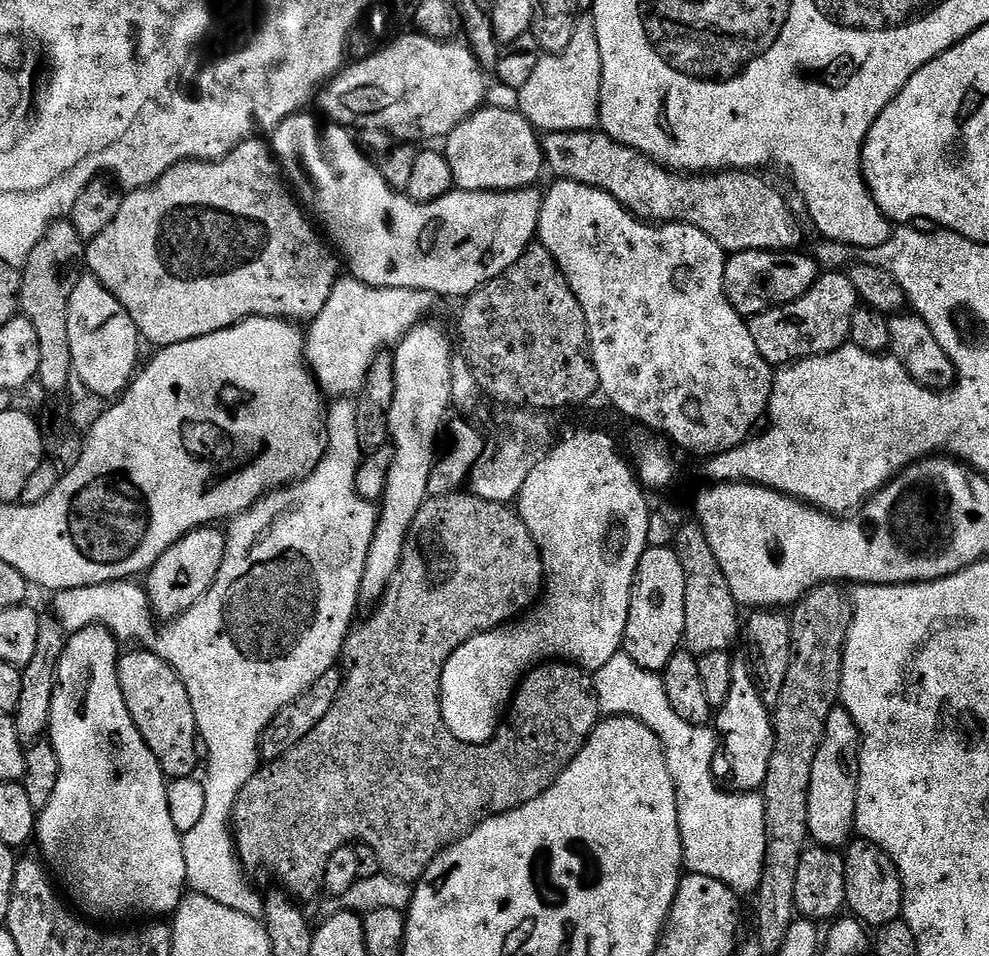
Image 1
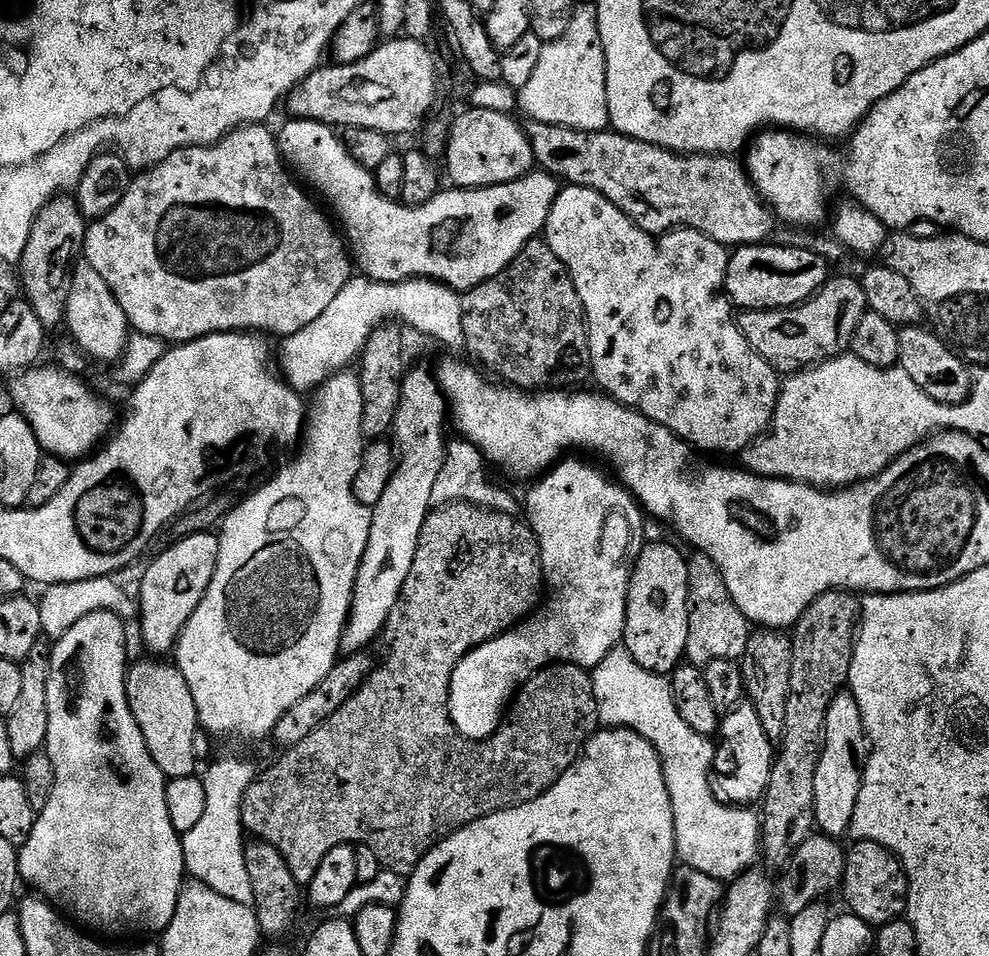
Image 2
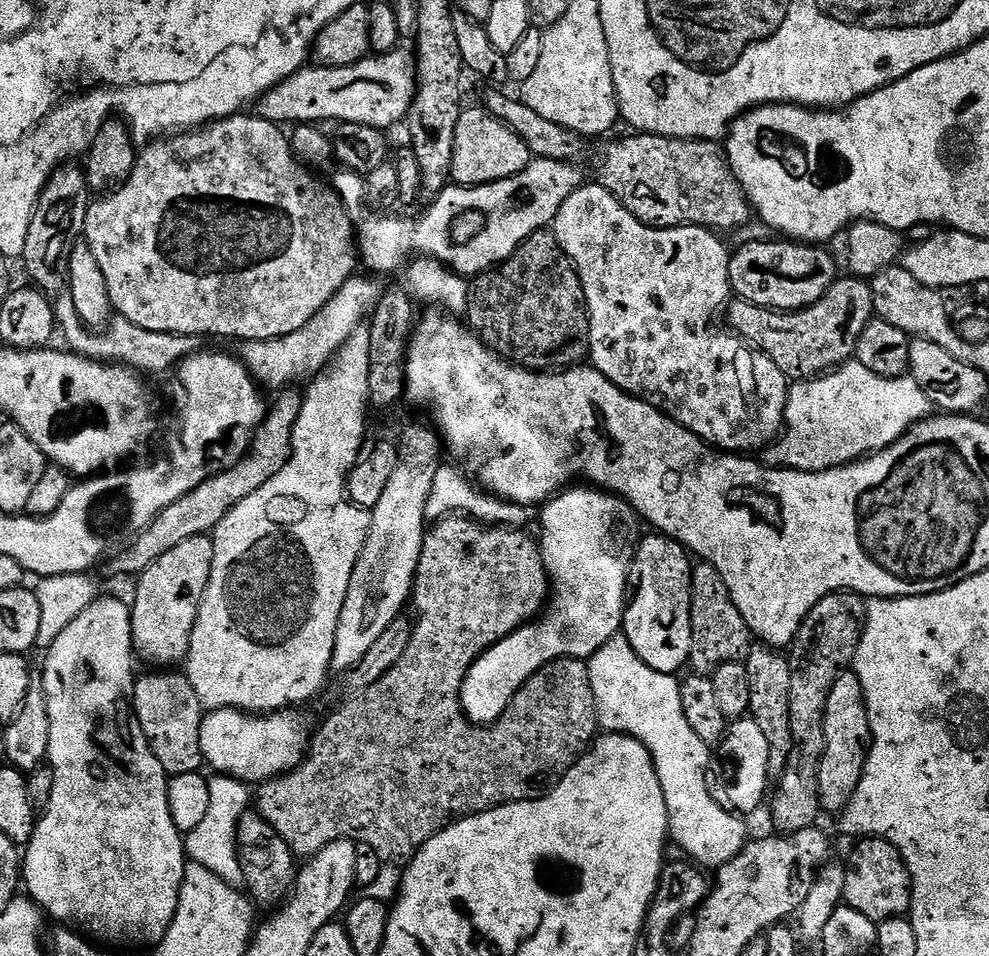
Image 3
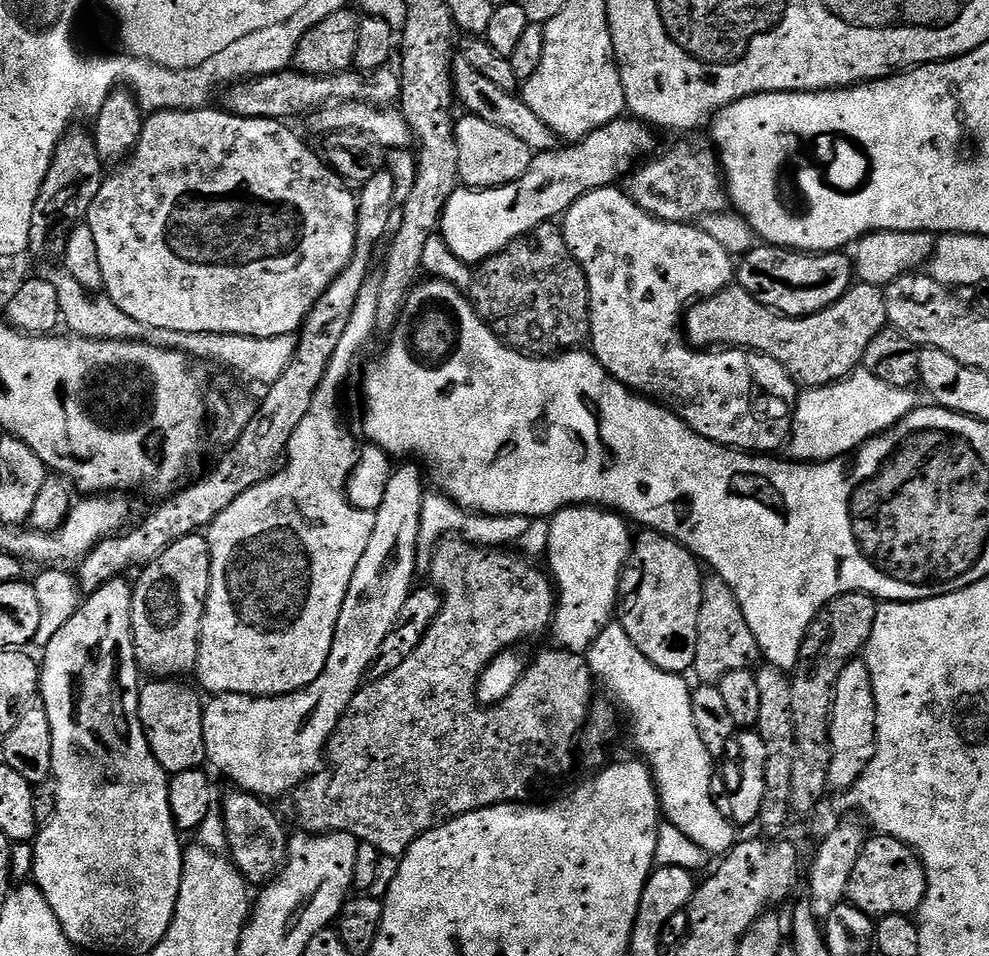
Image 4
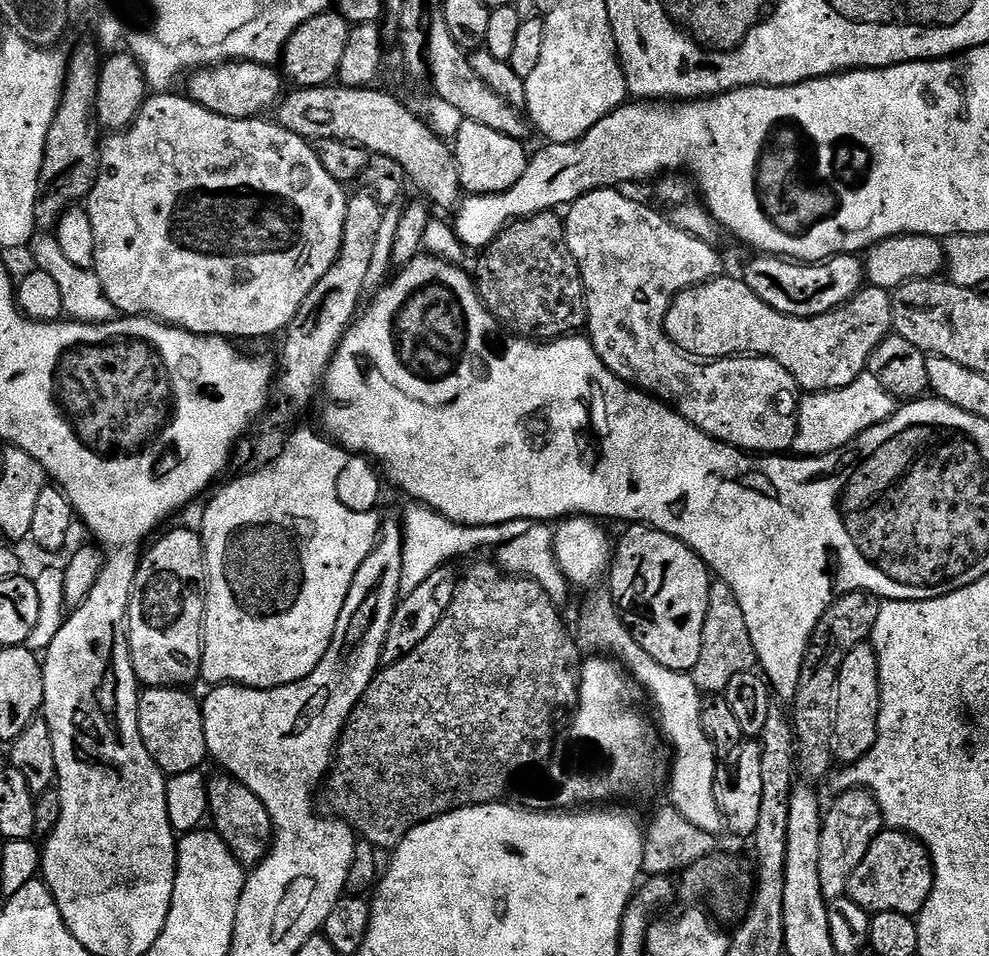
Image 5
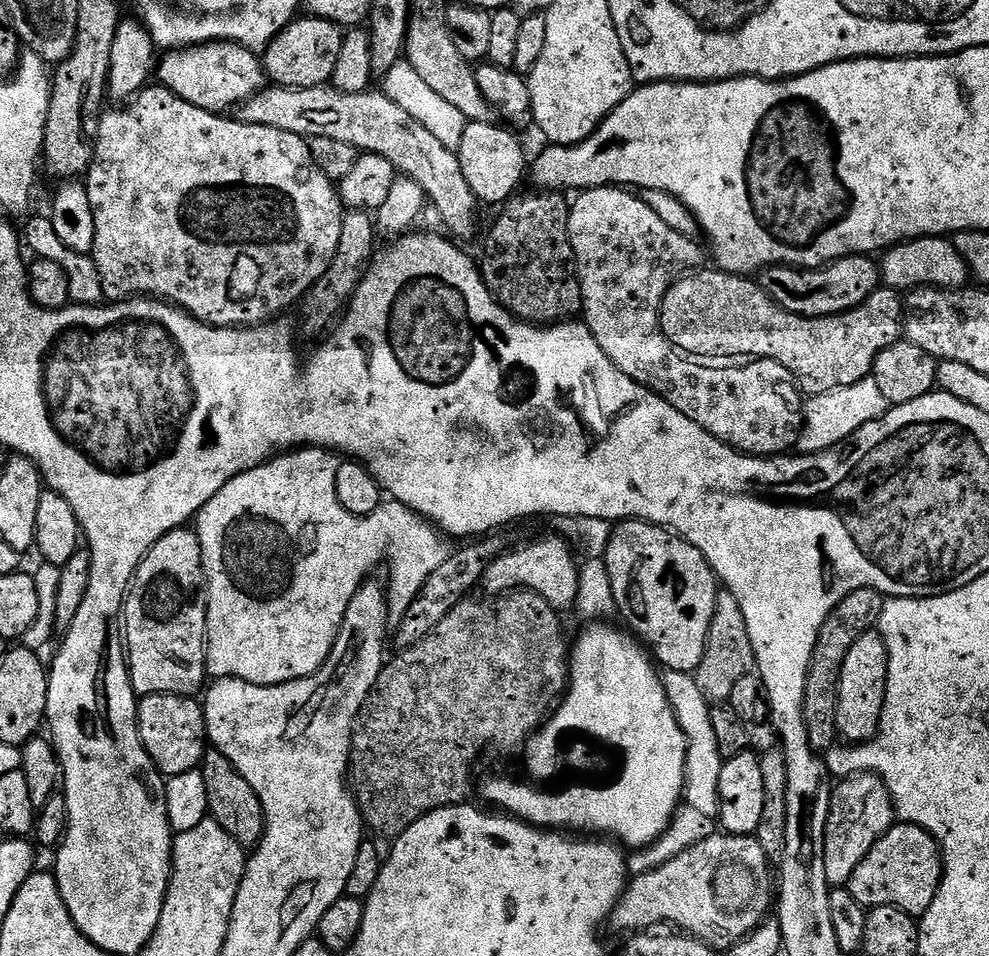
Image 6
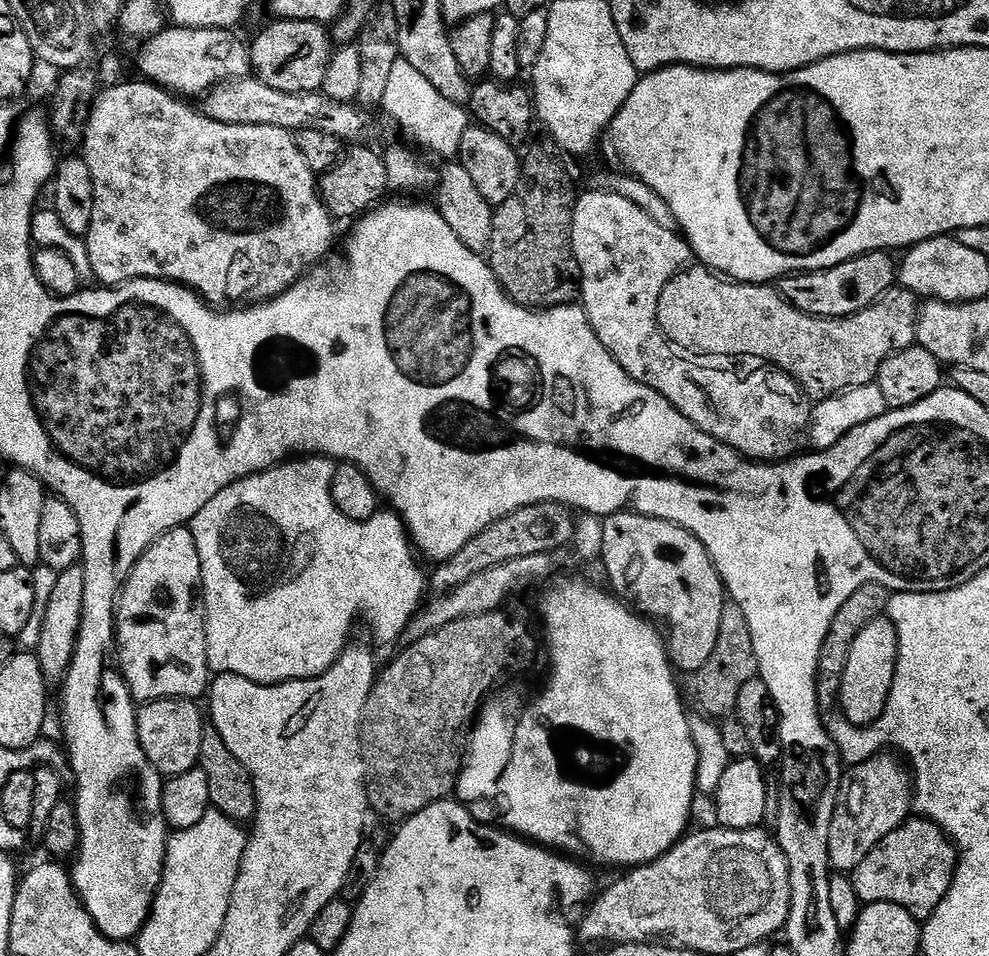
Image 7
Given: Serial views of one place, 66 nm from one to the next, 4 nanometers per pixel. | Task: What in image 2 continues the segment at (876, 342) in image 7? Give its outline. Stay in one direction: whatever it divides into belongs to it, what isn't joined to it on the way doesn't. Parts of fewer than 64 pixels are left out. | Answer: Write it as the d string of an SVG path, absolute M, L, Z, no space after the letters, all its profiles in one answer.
M833 275L805 304L795 308L753 308L739 313L738 323L750 346L780 374L803 372L851 349L858 322L870 311L859 279Z

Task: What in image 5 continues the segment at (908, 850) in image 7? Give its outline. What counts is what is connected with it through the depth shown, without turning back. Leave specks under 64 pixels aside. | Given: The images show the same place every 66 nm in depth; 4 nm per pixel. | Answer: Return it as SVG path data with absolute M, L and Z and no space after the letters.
M882 830L866 850L866 858L854 866L846 895L869 914L897 912L915 918L920 915L922 906L926 906L933 886L934 870L926 845L907 832Z

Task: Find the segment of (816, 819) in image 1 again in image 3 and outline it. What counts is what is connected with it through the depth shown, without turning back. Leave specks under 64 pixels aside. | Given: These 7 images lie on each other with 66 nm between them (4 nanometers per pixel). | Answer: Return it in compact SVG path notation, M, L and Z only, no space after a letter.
M855 671L844 672L838 682L834 682L834 690L830 690L830 698L826 698L824 729L826 746L818 770L820 806L825 813L839 814L854 798L854 790L858 790L872 742L866 698L862 694L862 682L858 682Z

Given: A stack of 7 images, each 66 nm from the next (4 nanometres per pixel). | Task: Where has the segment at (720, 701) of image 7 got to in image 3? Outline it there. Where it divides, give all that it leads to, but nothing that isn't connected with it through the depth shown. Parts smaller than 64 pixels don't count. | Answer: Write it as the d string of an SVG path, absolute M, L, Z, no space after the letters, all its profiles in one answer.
M700 562L692 569L692 659L690 668L696 674L711 674L726 662L741 662L754 647L752 631L746 626L746 618L738 614L738 606L722 582L722 574L714 566Z

